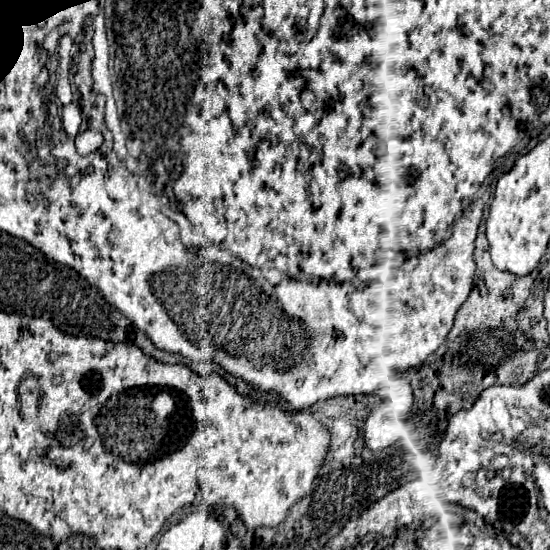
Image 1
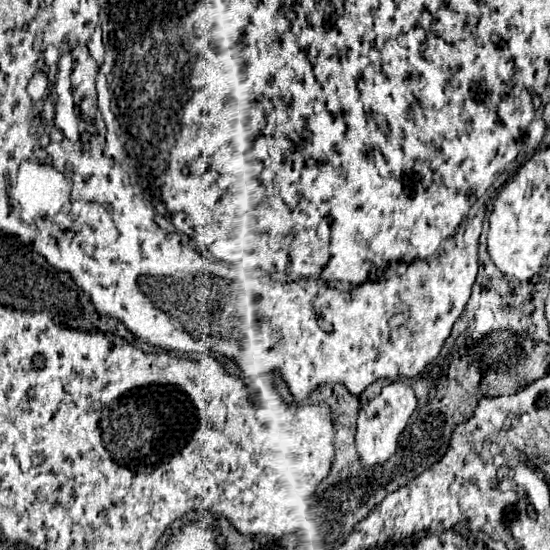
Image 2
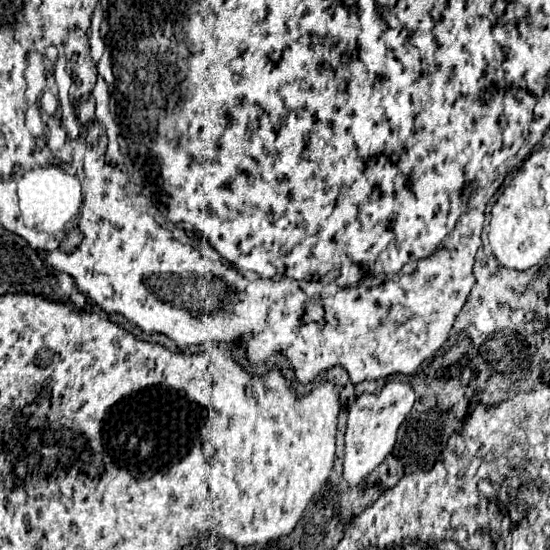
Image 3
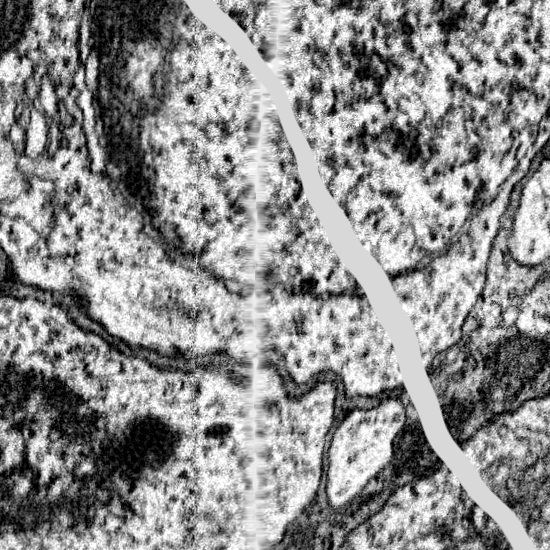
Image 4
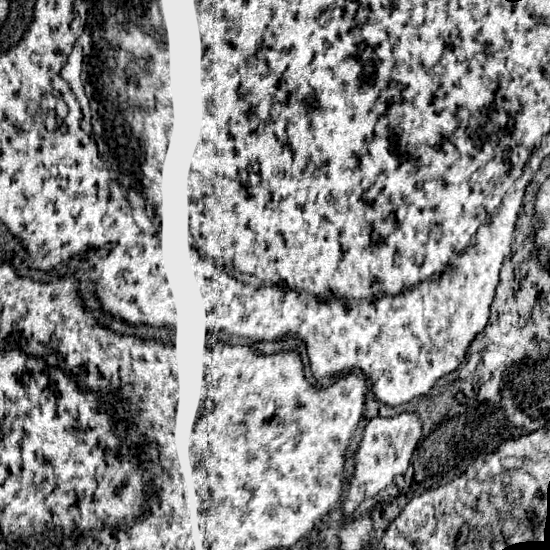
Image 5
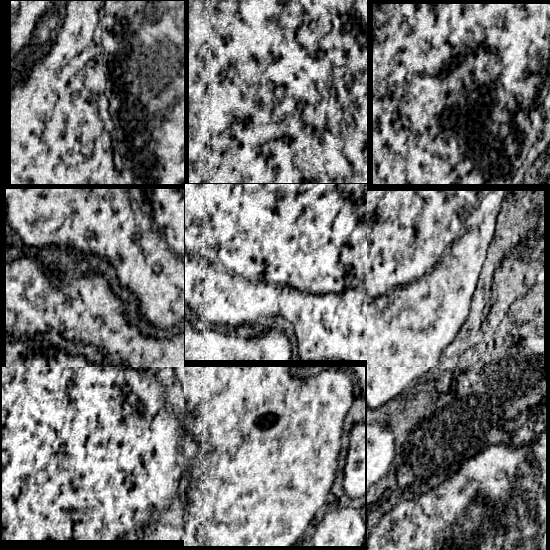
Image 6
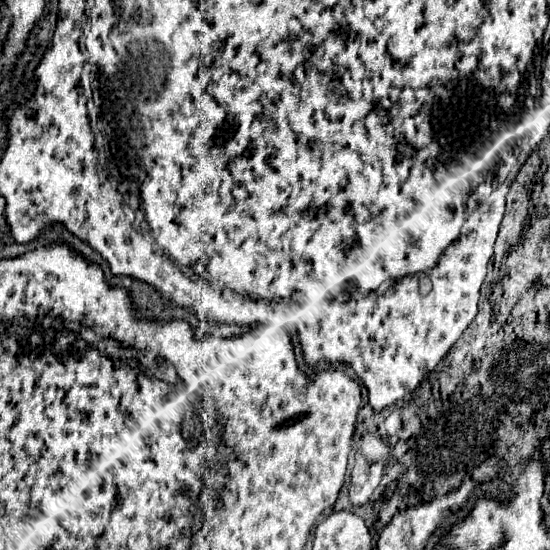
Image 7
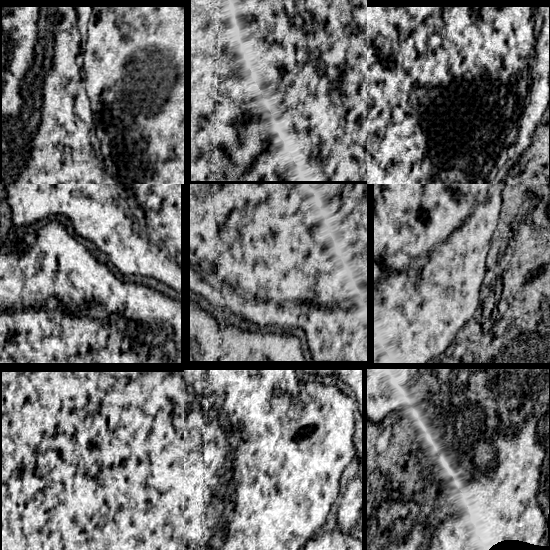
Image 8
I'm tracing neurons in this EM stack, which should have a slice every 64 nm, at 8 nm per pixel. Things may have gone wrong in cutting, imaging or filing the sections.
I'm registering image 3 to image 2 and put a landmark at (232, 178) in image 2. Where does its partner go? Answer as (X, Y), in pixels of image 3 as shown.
(229, 172)

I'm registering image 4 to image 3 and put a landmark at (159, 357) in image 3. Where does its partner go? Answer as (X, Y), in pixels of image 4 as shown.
(145, 375)

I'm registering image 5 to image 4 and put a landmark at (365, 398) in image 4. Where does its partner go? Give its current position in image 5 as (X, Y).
(390, 399)

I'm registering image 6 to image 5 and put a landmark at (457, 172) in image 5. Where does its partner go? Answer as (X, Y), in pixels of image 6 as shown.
(450, 176)

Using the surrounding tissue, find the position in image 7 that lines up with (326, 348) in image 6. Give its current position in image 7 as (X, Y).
(328, 353)

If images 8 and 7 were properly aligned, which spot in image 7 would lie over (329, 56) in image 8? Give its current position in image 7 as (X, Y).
(321, 65)

